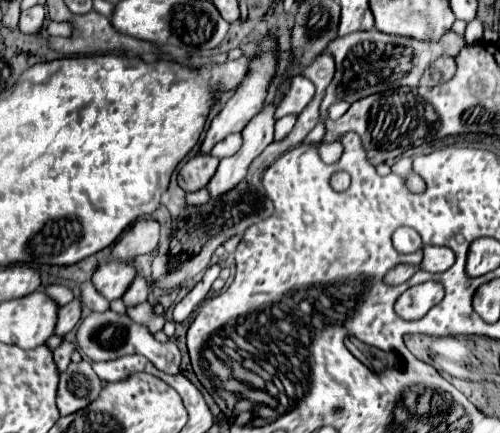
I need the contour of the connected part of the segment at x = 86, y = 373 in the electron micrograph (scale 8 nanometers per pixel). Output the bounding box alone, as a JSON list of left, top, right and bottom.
[57,360,103,416]

